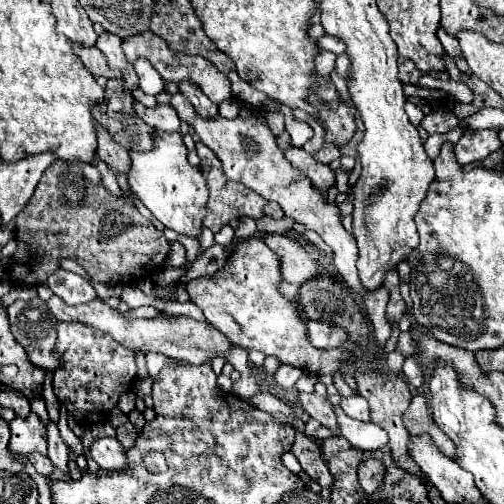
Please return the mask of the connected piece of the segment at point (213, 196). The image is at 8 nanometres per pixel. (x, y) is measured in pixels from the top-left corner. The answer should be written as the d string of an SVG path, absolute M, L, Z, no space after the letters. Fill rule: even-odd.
M197 142L195 144L195 150L197 150L197 154L199 154L199 158L201 158L201 172L203 172L203 176L205 176L205 180L207 180L207 188L209 188L209 200L207 200L207 204L205 204L205 210L207 210L207 214L205 214L205 218L203 218L203 226L207 226L211 232L219 232L221 230L221 226L225 224L225 222L229 222L231 218L241 218L241 216L251 216L251 218L261 218L263 216L263 206L265 206L265 198L261 198L261 196L249 196L249 188L247 186L243 186L241 182L229 182L227 178L225 178L225 172L221 170L221 162L219 162L219 158L213 154L213 150L209 150L203 142Z

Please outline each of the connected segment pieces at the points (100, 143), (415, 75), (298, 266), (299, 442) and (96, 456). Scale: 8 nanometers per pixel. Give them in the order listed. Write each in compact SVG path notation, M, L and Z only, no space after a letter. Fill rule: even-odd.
M95 124L95 132L97 132L97 154L101 156L101 160L105 160L117 174L127 172L129 170L127 150L121 148L101 124Z
M399 56L399 78L401 82L407 82L407 84L419 84L419 78L425 76L425 72L417 70L417 66L413 62L409 62L409 58L403 58Z
M261 234L263 242L279 256L281 260L281 278L291 284L301 284L303 280L311 278L317 272L315 260L303 250L295 238L281 236L281 234Z
M297 436L295 444L291 446L291 452L295 454L301 468L309 474L311 480L319 482L321 486L331 486L333 476L325 464L325 460L321 456L321 448L315 440L311 440L307 436Z
M97 438L89 448L89 456L99 464L103 470L119 470L125 466L123 446L117 438Z

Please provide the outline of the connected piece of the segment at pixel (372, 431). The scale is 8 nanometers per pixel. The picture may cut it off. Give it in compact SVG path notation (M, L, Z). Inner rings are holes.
M335 406L335 416L341 428L341 436L345 436L355 448L373 452L381 446L387 446L387 434L385 430L381 430L381 426L373 422L357 422L345 416L345 412L339 406Z

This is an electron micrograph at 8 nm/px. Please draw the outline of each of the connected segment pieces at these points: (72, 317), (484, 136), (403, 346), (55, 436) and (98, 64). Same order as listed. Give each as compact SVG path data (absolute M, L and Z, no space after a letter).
M51 296L47 302L47 308L51 310L51 314L55 314L57 320L61 322L83 322L87 326L93 326L97 330L105 330L109 332L119 344L123 344L129 350L143 350L143 352L159 352L165 354L169 358L175 360L183 360L189 364L207 364L211 362L215 356L221 356L223 360L227 360L227 352L231 350L231 342L225 334L217 332L209 322L199 322L187 316L179 316L179 318L153 318L153 320L131 320L125 322L115 310L111 310L105 302L101 300L93 300L81 306L69 306L65 302L61 302L61 298Z
M485 128L485 130L467 130L461 140L455 144L455 156L459 162L481 162L493 152L497 152L503 146L497 130Z
M401 332L399 334L399 342L397 342L397 348L405 354L405 356L413 356L415 348L413 348L413 340L409 336L409 332Z
M49 420L47 422L47 444L49 444L49 460L57 466L57 468L61 468L63 472L69 472L69 468L67 468L67 462L69 462L69 448L67 448L67 444L63 442L63 438L61 438L61 434L59 434L59 428L57 428L57 424L53 422L53 420Z
M73 44L73 52L81 58L83 66L93 74L93 76L105 76L105 78L121 78L121 72L107 68L105 54L97 46L81 46Z

